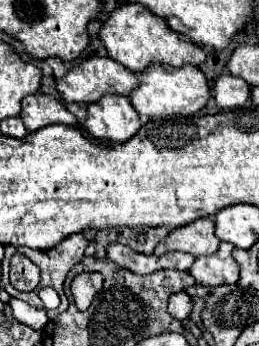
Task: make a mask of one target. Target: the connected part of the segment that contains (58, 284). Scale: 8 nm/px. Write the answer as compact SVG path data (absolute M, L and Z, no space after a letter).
M72 234L68 236L64 242L60 242L56 248L48 250L48 252L40 252L40 250L30 250L30 248L18 248L20 254L28 256L32 262L36 262L36 266L42 272L42 282L38 286L40 288L54 288L60 296L60 306L54 310L48 310L48 318L56 318L58 314L62 314L68 308L68 300L64 296L62 284L66 274L72 270L74 264L78 264L84 258L84 250L88 246L88 240L84 238L84 234Z

